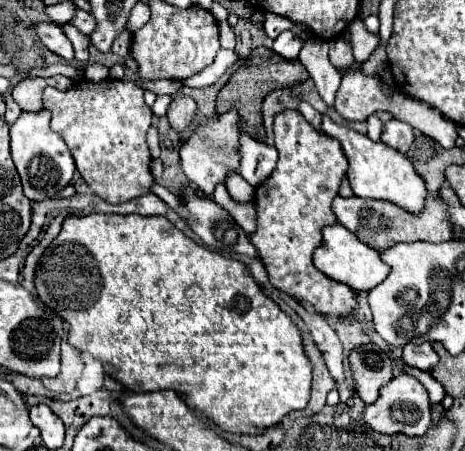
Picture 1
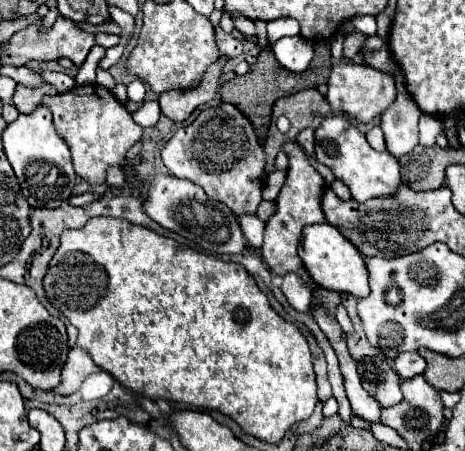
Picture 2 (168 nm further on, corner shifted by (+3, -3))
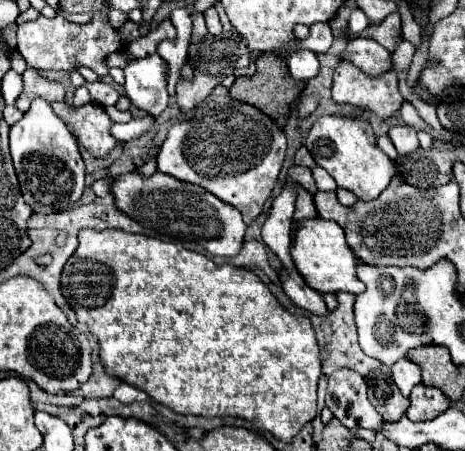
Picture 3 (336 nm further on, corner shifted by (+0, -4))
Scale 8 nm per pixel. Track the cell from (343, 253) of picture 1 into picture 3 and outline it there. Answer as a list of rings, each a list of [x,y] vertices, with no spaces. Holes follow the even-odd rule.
[[[321,217],[299,221],[295,227],[295,235],[293,235],[291,259],[295,263],[295,269],[303,277],[303,281],[319,293],[347,291],[347,293],[359,295],[365,291],[365,285],[355,275],[357,257],[349,249],[349,245],[345,243],[343,229],[333,221],[325,221]]]

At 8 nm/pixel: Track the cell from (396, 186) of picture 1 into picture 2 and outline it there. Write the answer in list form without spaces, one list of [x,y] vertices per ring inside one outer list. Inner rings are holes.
[[[342,116],[324,118],[322,124],[316,128],[316,160],[324,166],[328,166],[336,178],[340,178],[352,192],[352,198],[356,202],[366,202],[370,198],[390,198],[398,192],[402,178],[400,178],[400,164],[394,156],[388,152],[376,152],[364,138],[362,132],[358,132],[356,126],[352,126]]]

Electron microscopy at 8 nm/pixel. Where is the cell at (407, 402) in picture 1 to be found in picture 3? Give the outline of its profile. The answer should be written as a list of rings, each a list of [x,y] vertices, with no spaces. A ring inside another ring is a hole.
[[[419,383],[411,391],[411,407],[407,409],[407,417],[413,421],[429,421],[449,409],[449,399],[437,387],[425,387]]]

